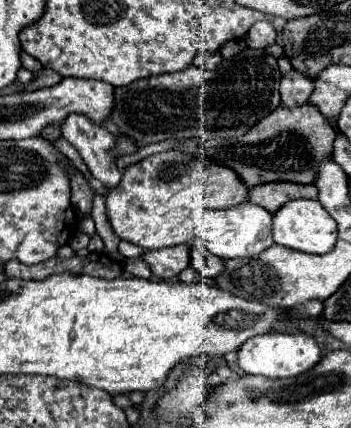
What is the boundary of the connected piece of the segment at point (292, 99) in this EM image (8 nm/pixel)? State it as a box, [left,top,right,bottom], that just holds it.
[281,71,313,109]

